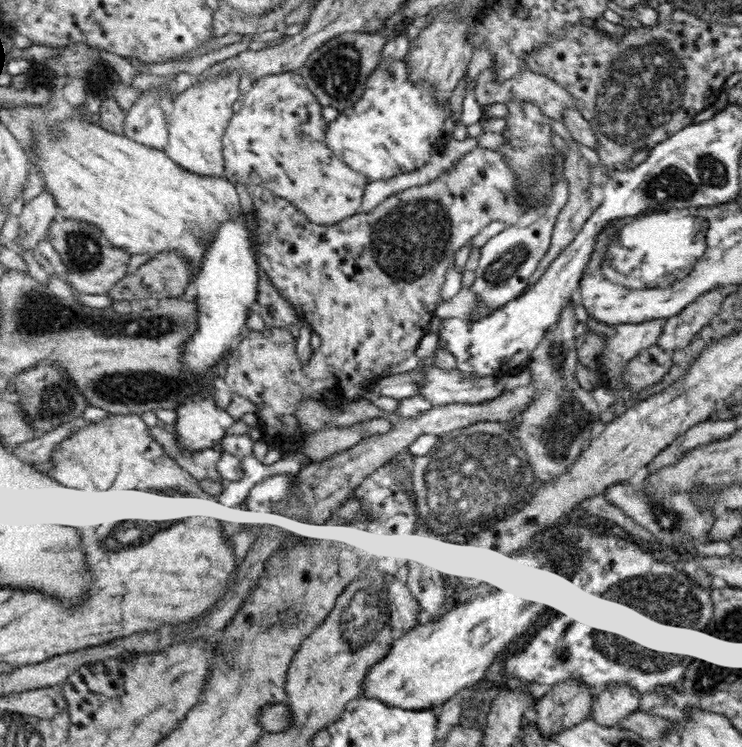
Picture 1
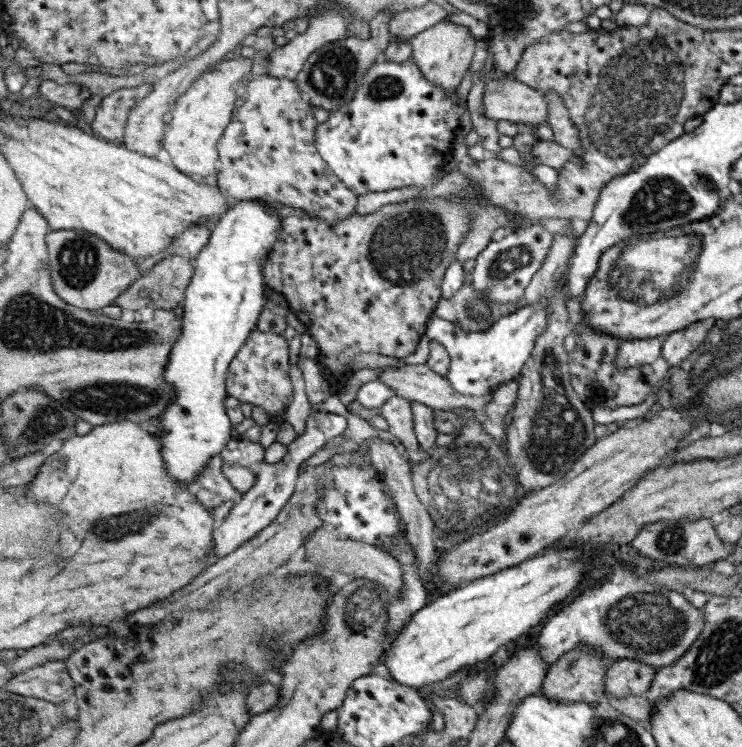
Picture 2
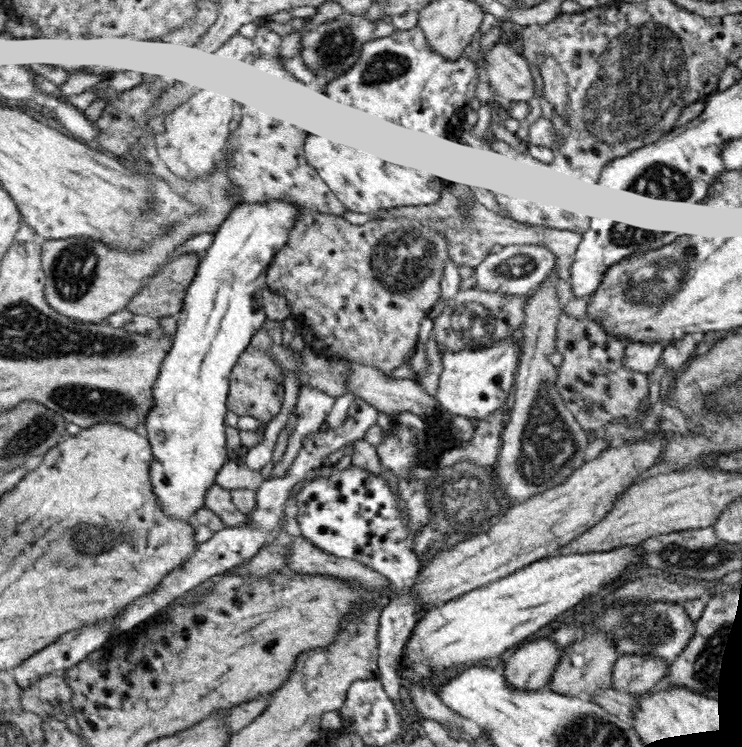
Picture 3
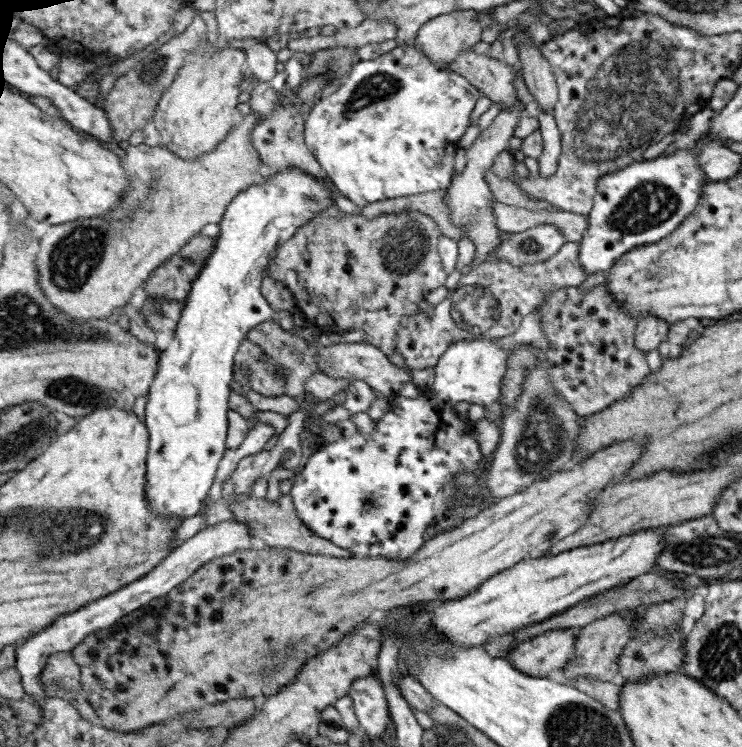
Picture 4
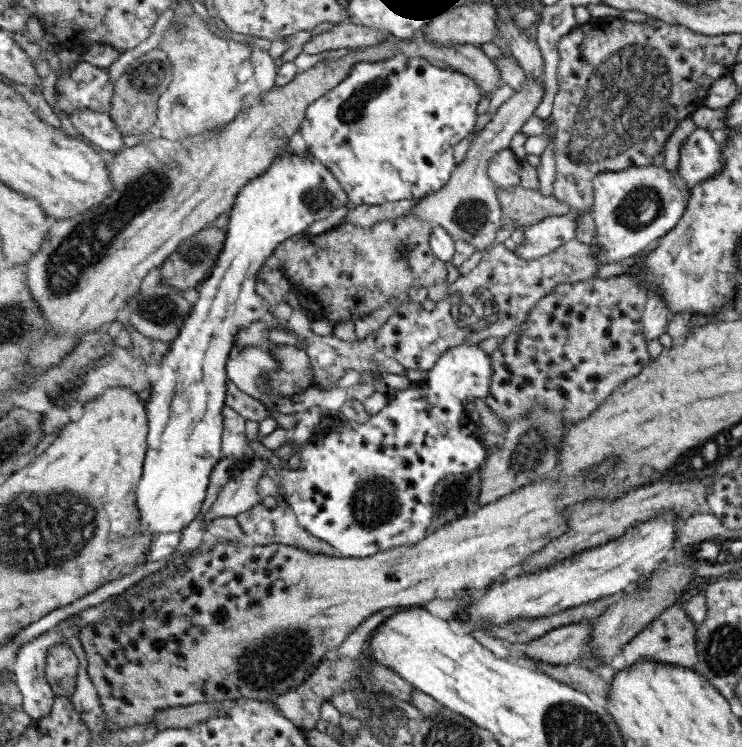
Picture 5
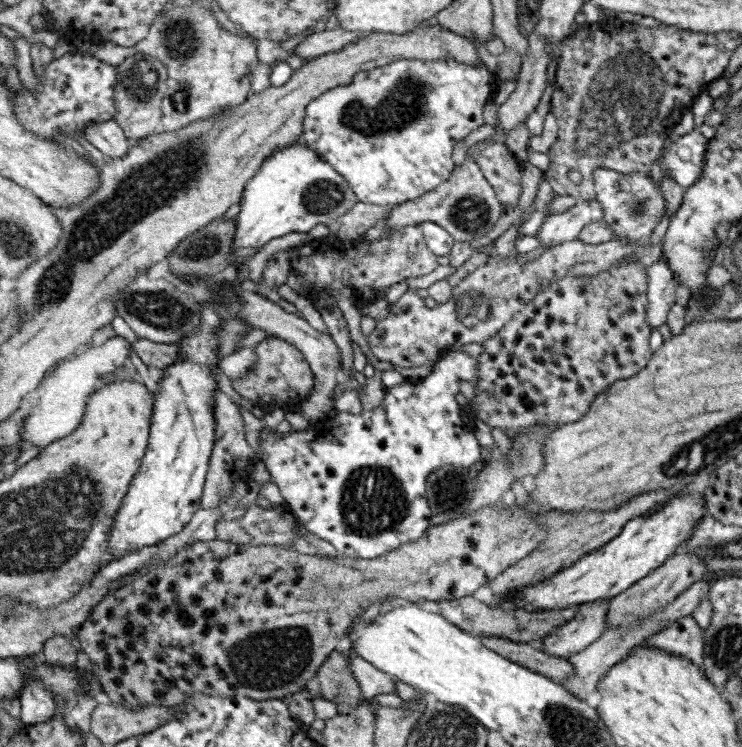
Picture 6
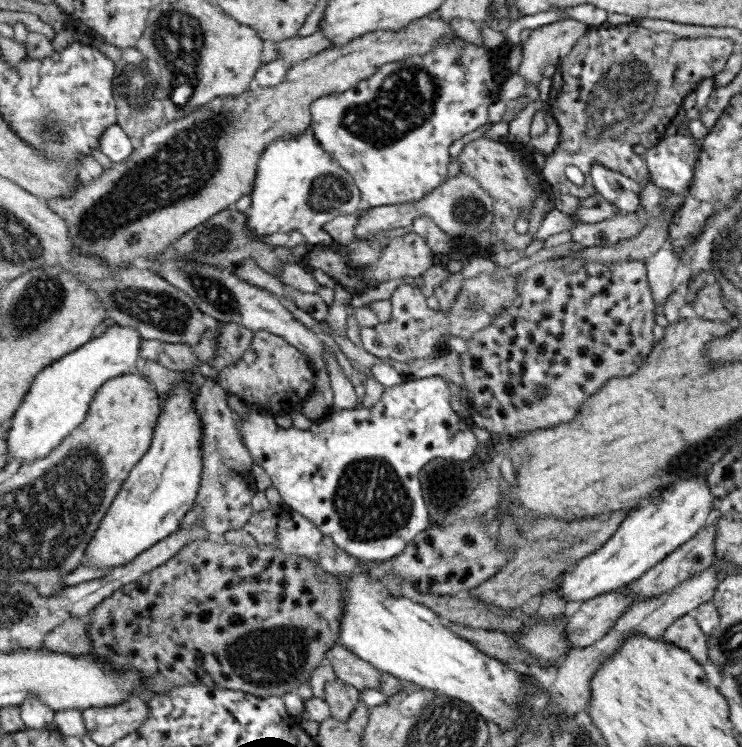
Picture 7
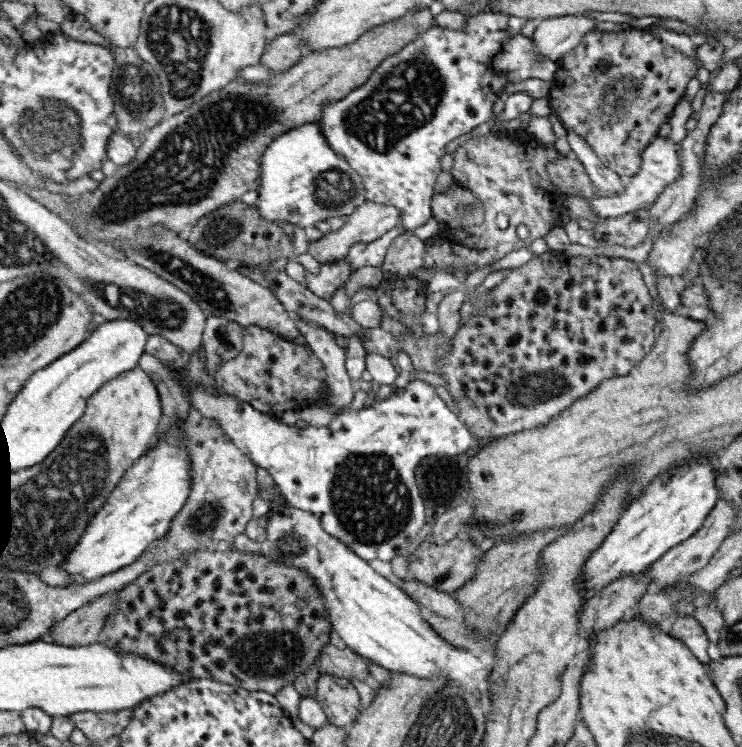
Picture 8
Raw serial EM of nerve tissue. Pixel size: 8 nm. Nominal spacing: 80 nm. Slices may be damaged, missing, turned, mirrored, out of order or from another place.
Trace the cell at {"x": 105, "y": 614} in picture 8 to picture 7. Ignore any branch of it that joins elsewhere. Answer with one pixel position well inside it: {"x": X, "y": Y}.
{"x": 73, "y": 637}

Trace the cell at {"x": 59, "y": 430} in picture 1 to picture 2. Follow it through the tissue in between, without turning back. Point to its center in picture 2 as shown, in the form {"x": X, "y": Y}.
{"x": 18, "y": 473}

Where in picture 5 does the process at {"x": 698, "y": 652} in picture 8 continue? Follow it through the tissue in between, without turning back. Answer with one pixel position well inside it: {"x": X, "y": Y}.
{"x": 670, "y": 639}

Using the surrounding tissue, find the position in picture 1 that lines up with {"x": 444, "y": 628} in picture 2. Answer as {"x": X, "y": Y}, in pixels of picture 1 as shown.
{"x": 440, "y": 646}

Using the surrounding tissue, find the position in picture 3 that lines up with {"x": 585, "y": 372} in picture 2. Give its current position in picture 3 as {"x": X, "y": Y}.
{"x": 582, "y": 384}

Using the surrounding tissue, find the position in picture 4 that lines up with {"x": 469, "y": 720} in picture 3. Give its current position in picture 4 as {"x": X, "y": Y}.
{"x": 470, "y": 715}

